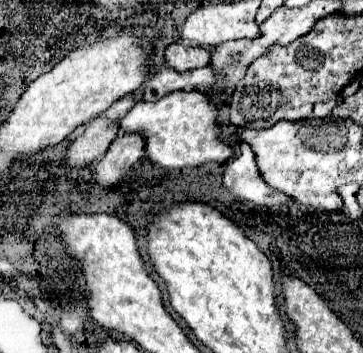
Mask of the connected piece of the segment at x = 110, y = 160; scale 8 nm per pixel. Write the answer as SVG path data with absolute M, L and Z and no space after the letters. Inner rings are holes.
M118 134L118 138L110 144L106 156L96 164L94 178L104 186L114 186L124 174L138 162L146 152L140 134Z

